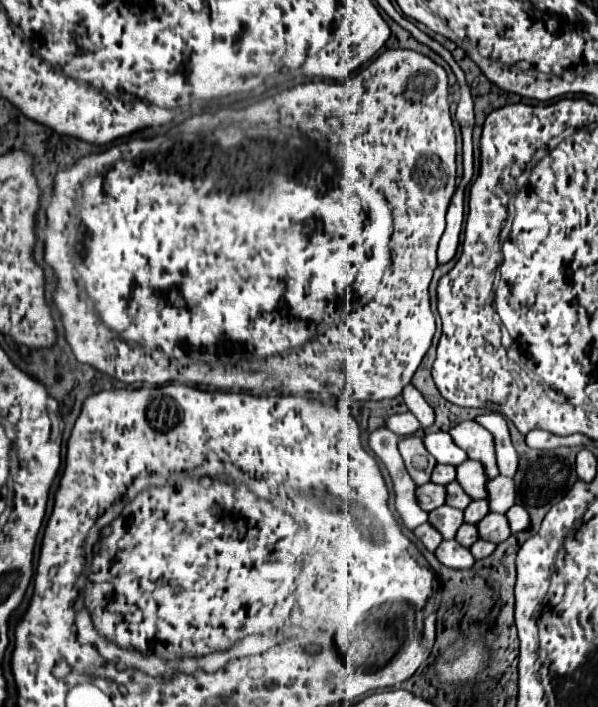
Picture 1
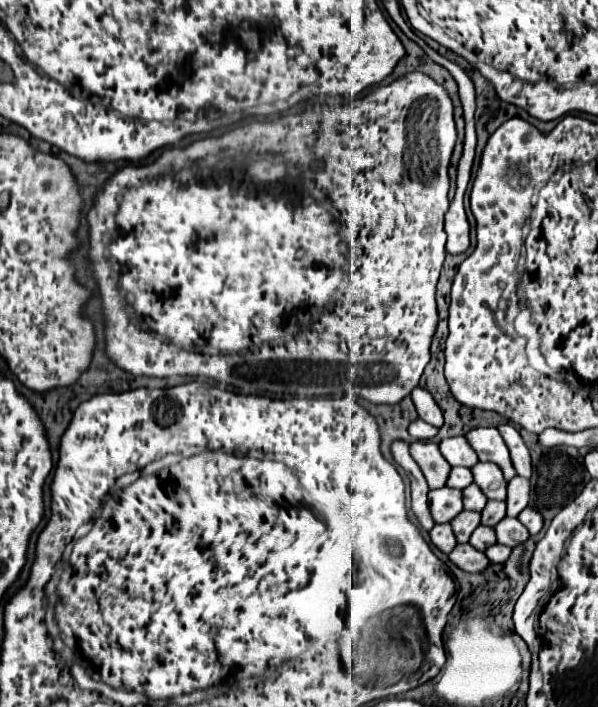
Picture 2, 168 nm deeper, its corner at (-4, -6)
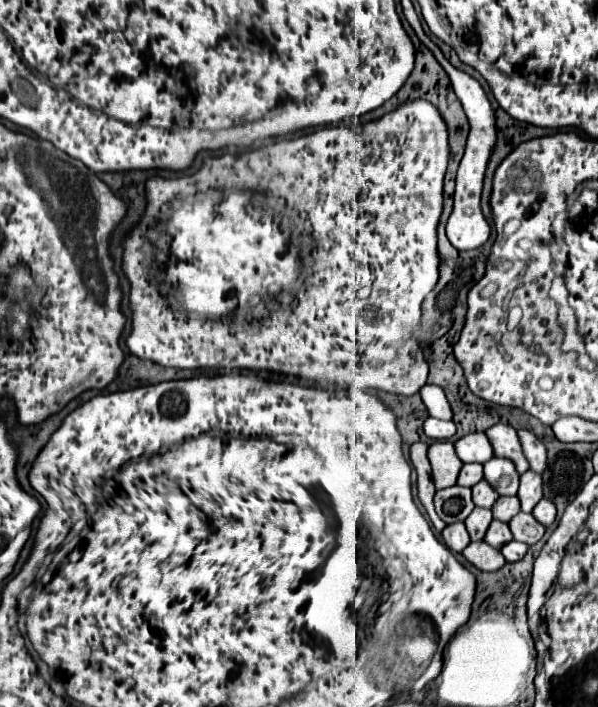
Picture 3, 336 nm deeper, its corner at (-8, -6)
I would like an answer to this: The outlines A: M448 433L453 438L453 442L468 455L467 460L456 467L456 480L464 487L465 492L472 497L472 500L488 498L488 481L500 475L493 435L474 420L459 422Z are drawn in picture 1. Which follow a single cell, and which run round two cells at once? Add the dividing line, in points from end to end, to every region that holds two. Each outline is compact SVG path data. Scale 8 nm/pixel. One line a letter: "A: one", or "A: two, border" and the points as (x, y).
A: two, border (467, 458), (477, 460), (484, 468), (489, 479)

